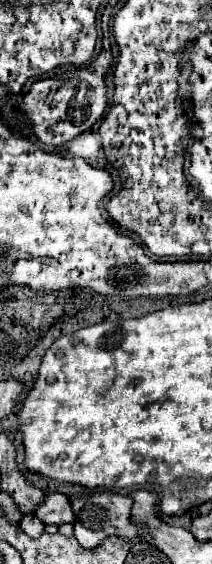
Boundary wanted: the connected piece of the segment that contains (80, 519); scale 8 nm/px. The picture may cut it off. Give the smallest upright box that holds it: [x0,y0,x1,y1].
[72,492,146,548]

